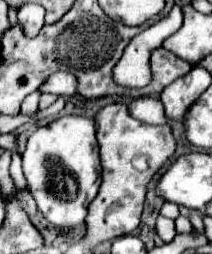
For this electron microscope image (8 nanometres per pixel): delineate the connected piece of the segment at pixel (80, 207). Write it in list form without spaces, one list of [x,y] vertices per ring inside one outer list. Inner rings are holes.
[[[67,115],[39,127],[23,151],[23,175],[27,187],[37,201],[39,211],[55,227],[75,227],[87,217],[87,207],[95,199],[101,185],[99,145],[95,139],[95,123],[83,115]]]

